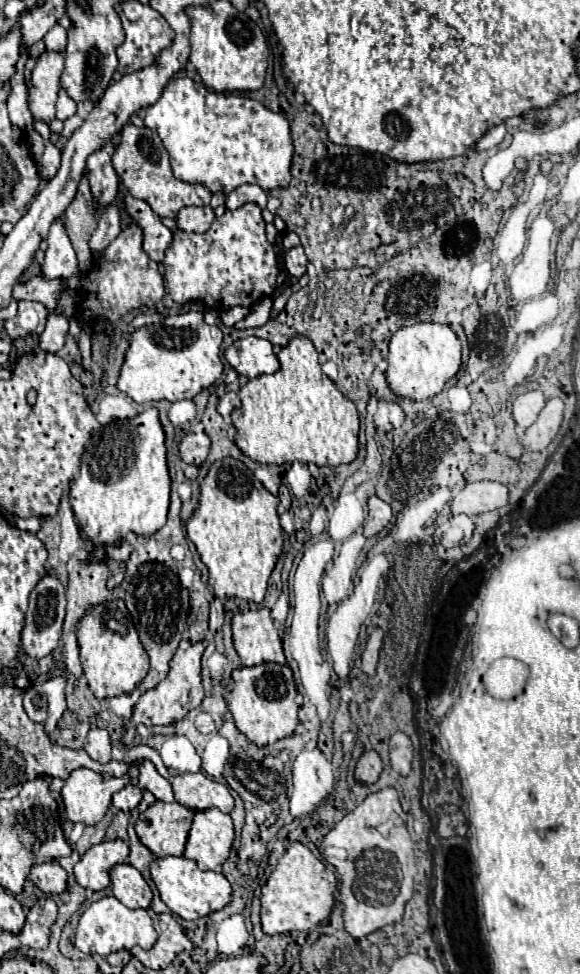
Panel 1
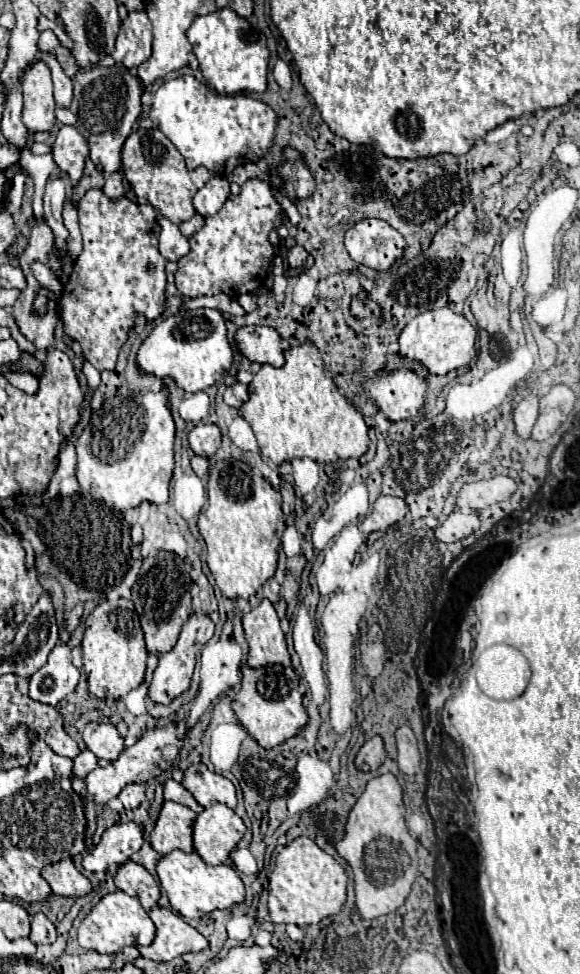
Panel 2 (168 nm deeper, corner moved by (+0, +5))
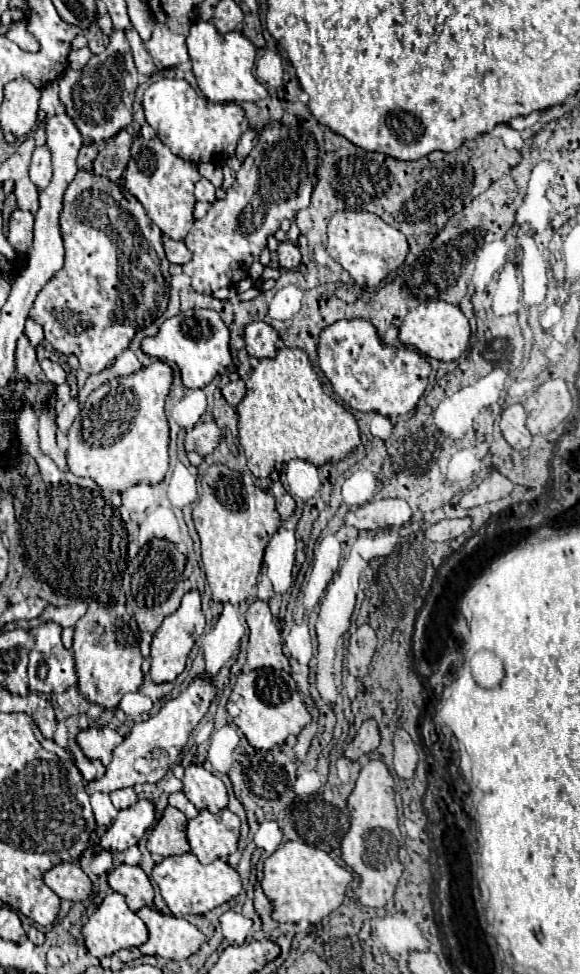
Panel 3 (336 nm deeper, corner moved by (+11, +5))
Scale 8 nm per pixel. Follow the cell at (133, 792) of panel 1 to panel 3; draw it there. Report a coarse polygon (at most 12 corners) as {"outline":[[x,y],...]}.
{"outline":[[121,788],[111,794],[117,810],[129,808],[137,802],[133,788]]}

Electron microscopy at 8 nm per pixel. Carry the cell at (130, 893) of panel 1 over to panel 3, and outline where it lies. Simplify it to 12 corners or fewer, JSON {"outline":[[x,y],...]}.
{"outline":[[139,866],[109,872],[109,886],[137,912],[153,906],[153,886]]}

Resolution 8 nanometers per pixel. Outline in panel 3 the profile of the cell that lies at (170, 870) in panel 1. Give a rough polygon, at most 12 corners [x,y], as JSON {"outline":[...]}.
{"outline":[[191,852],[153,868],[173,916],[205,914],[241,888],[223,860]]}

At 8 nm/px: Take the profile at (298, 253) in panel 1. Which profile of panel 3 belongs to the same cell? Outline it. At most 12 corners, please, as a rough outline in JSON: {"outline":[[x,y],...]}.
{"outline":[[281,242],[279,264],[291,270],[301,264],[301,252],[295,244]]}

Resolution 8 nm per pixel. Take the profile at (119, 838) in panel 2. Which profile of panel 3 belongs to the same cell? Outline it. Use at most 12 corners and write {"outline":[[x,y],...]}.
{"outline":[[149,800],[119,812],[101,836],[101,850],[135,846],[155,820]]}

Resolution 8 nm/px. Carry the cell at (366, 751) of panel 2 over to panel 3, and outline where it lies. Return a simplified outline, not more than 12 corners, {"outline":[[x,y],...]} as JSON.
{"outline":[[365,720],[343,756],[351,762],[379,746],[375,720]]}

